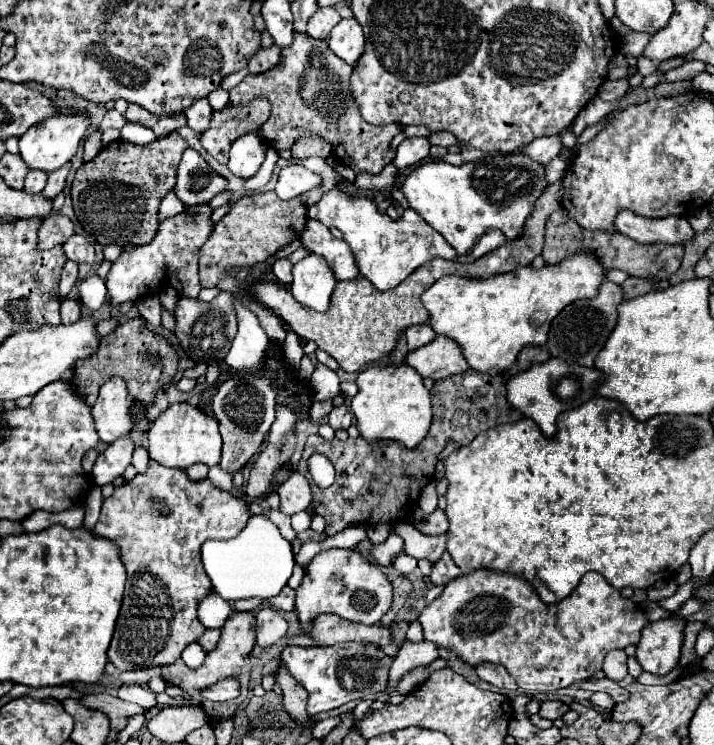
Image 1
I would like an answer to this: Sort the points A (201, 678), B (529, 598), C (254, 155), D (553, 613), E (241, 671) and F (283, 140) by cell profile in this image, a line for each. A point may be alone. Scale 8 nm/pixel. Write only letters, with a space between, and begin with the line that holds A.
A E
B D
C
F

